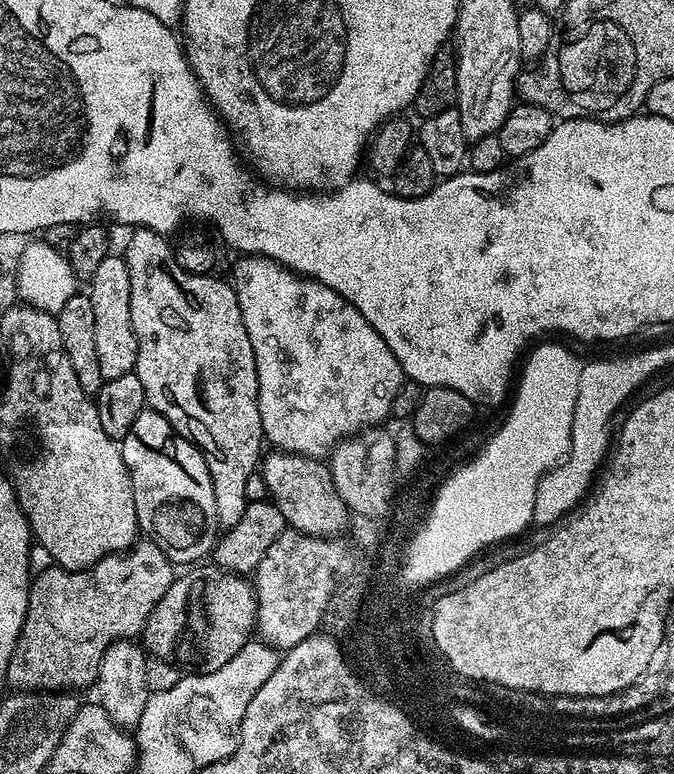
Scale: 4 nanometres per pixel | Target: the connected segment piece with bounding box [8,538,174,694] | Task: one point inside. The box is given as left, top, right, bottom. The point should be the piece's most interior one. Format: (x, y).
(73, 617)

